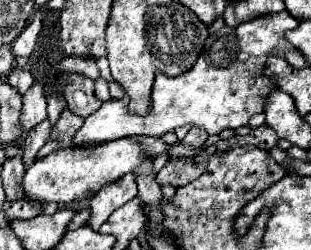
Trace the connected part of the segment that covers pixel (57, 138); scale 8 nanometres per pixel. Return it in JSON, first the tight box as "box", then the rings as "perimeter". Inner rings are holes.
{"box":[37,109,83,159],"perimeter":[[[63,109],[59,121],[53,125],[53,131],[51,131],[51,137],[47,139],[47,143],[39,149],[37,153],[37,159],[43,159],[45,155],[49,155],[51,151],[55,149],[63,149],[63,147],[75,147],[73,143],[73,135],[81,129],[83,125],[83,117],[71,113],[69,109]]]}

